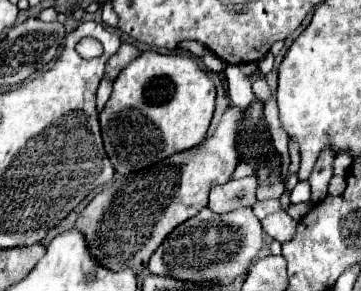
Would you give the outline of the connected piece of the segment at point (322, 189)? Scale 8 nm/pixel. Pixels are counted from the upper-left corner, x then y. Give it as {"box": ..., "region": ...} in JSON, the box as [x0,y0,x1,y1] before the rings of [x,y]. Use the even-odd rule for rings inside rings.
{"box":[308,148,334,204],"region":[[[326,148],[320,154],[320,158],[308,178],[308,182],[312,186],[312,202],[314,204],[322,202],[328,196],[328,182],[332,178],[332,162],[334,162],[334,152],[330,148]]]}

